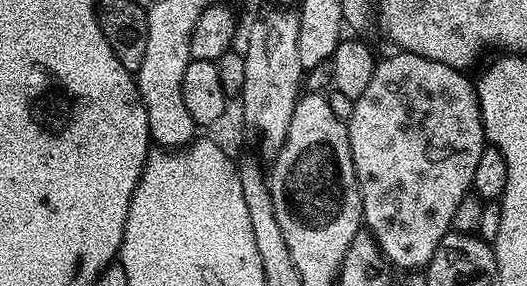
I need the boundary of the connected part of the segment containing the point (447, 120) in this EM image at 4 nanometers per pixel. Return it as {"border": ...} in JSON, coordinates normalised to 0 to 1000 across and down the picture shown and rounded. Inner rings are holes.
{"border":[[[757,175],[755,192],[740,192],[734,206],[719,203],[710,227],[706,283],[694,301],[691,325],[672,350],[668,409],[655,420],[660,493],[668,563],[679,622],[679,657],[687,678],[687,762],[693,804],[721,857],[721,871],[732,888],[732,909],[750,937],[793,934],[806,937],[814,920],[820,885],[827,885],[827,857],[854,804],[858,804],[858,759],[873,720],[873,703],[882,682],[894,678],[899,622],[903,619],[903,577],[911,566],[911,535],[922,517],[922,455],[915,434],[915,399],[907,364],[905,301],[890,276],[890,259],[869,248],[861,234],[843,227],[835,213],[820,213],[812,199],[797,199],[780,178]]]}

